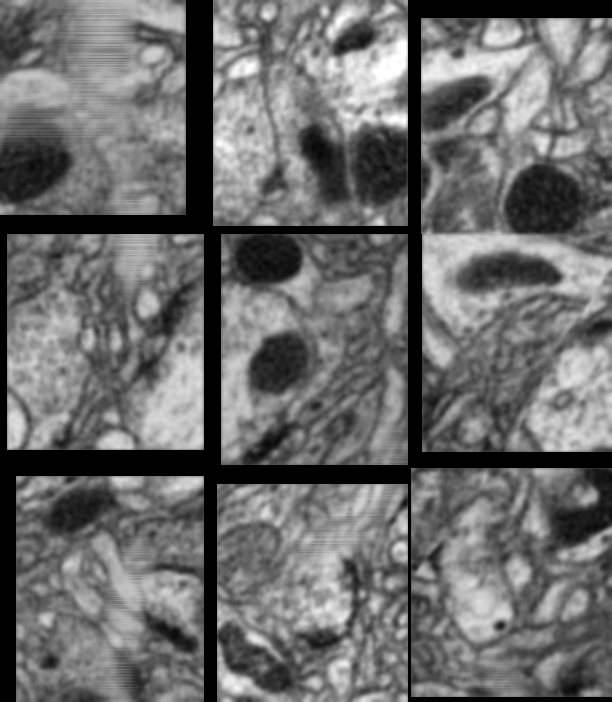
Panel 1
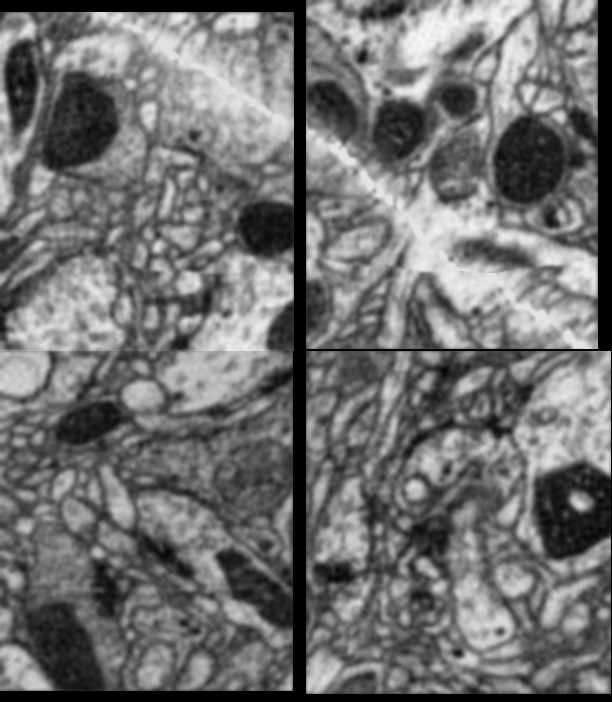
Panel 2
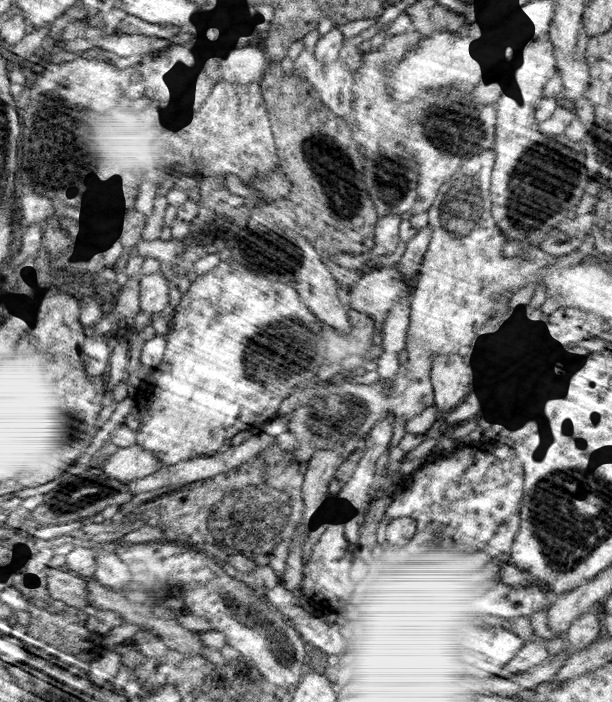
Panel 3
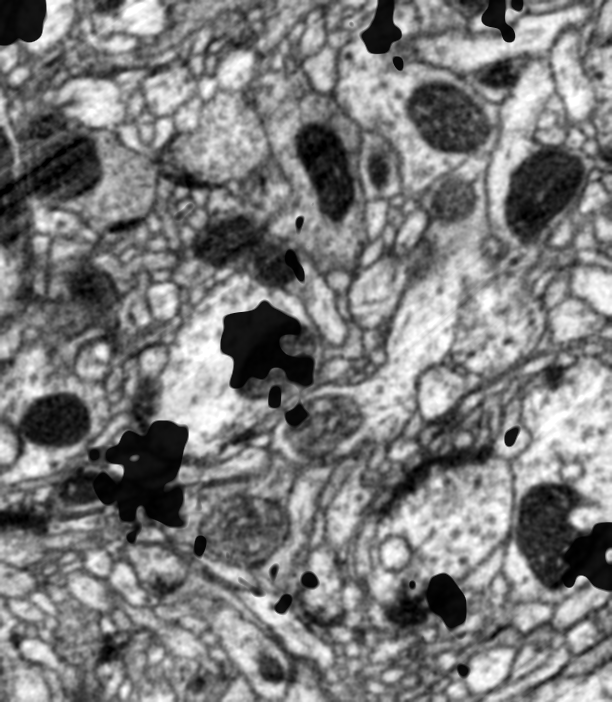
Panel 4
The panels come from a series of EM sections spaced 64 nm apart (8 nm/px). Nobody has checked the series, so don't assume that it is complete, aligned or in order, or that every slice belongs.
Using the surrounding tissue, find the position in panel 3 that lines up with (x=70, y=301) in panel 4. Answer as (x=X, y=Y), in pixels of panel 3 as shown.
(x=67, y=297)

